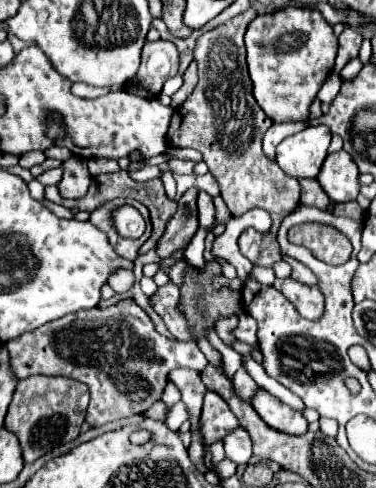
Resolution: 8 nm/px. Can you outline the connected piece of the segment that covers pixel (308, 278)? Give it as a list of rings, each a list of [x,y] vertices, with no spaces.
[[[284,256],[283,260],[292,266],[291,278],[293,280],[297,280],[301,284],[307,284],[307,286],[317,286],[317,276],[307,266],[303,266],[301,262],[297,262],[297,260],[289,258],[288,256]]]

